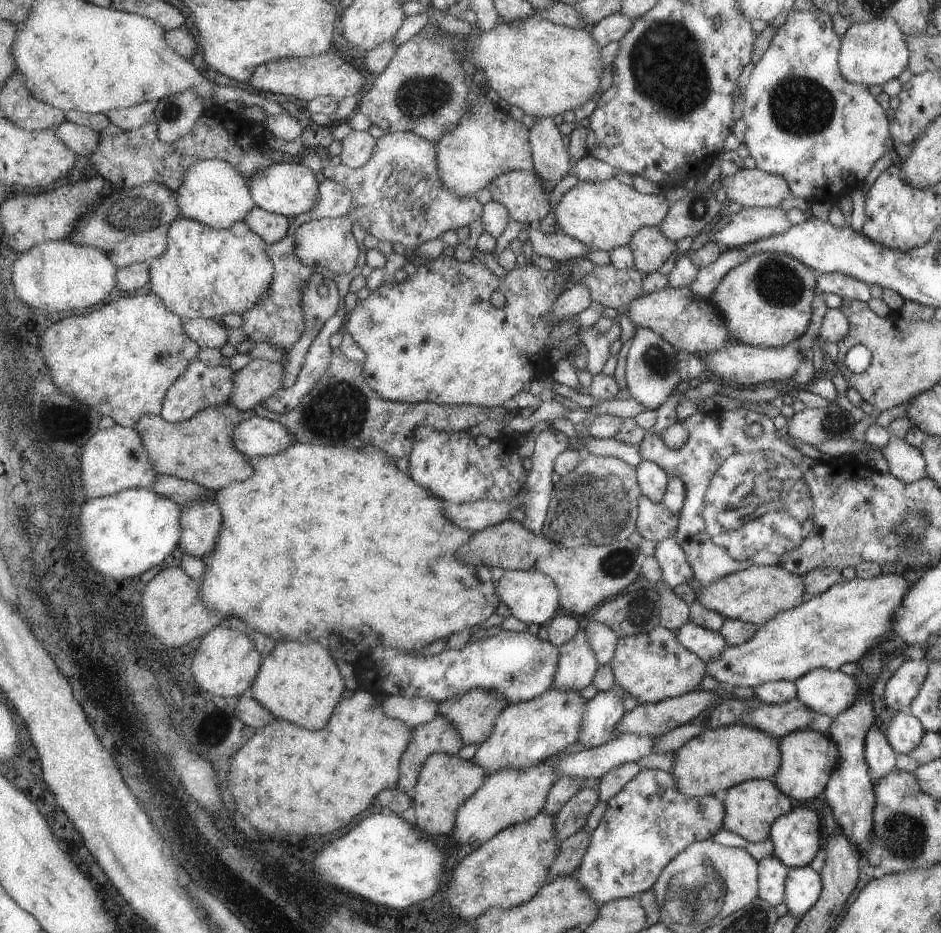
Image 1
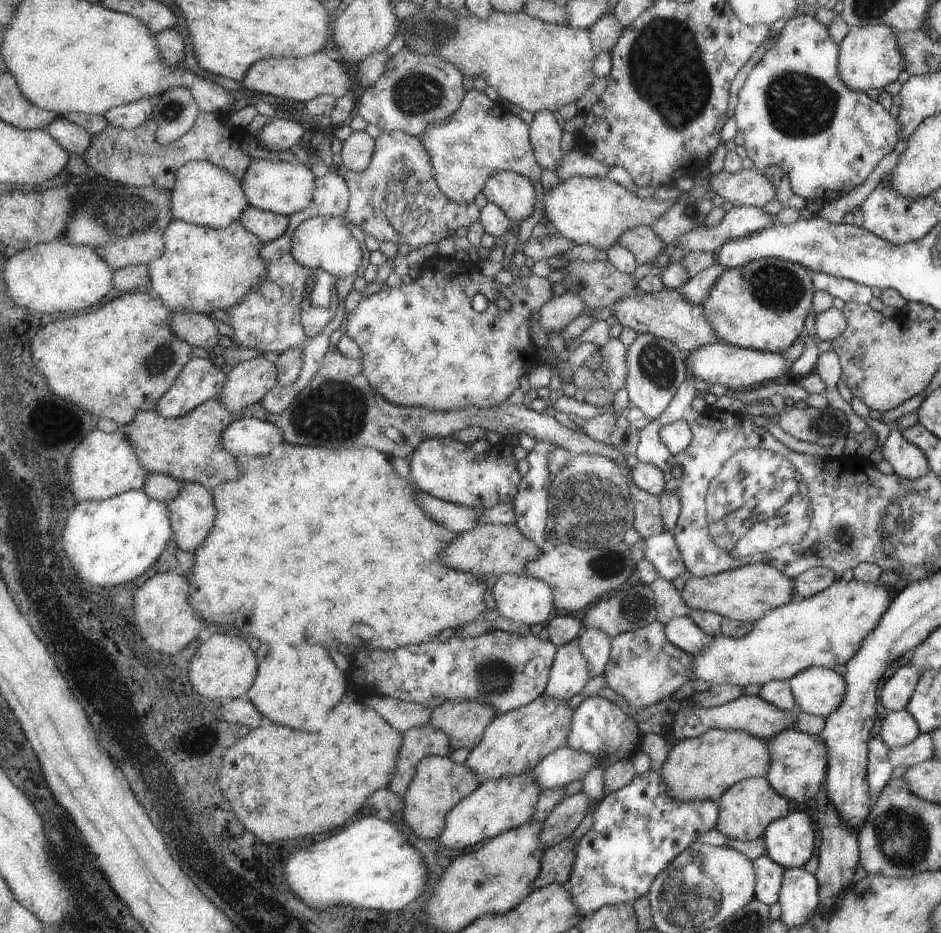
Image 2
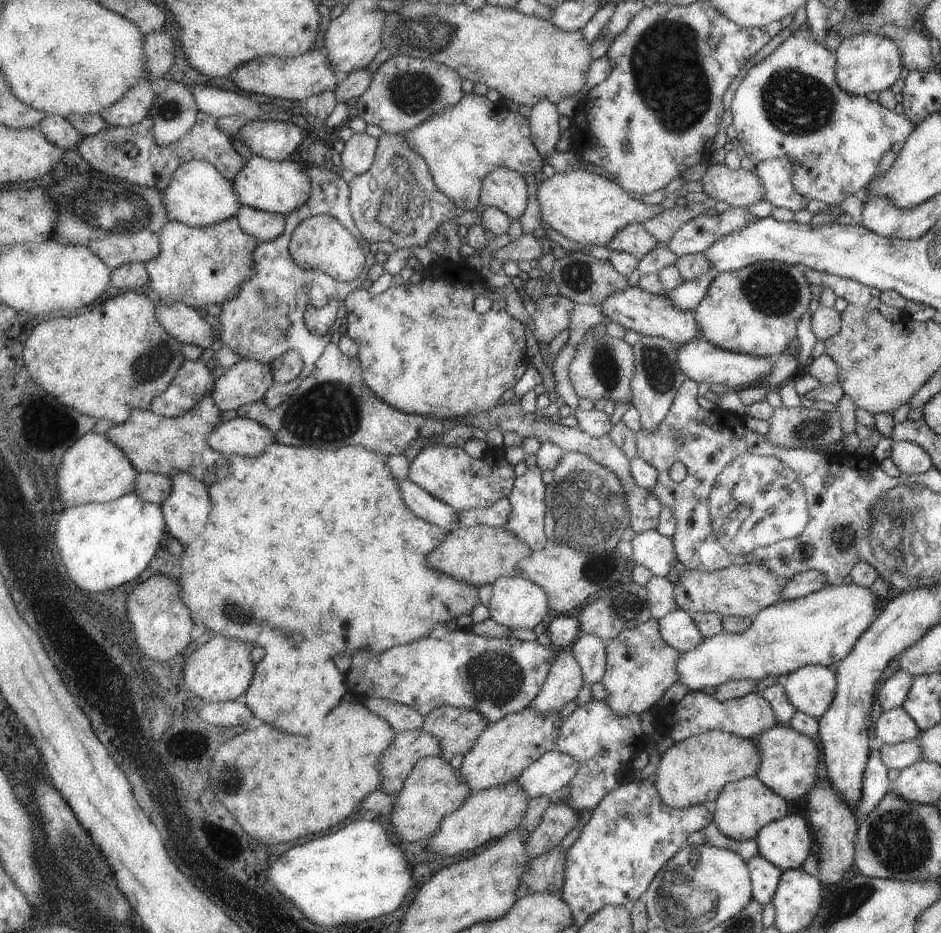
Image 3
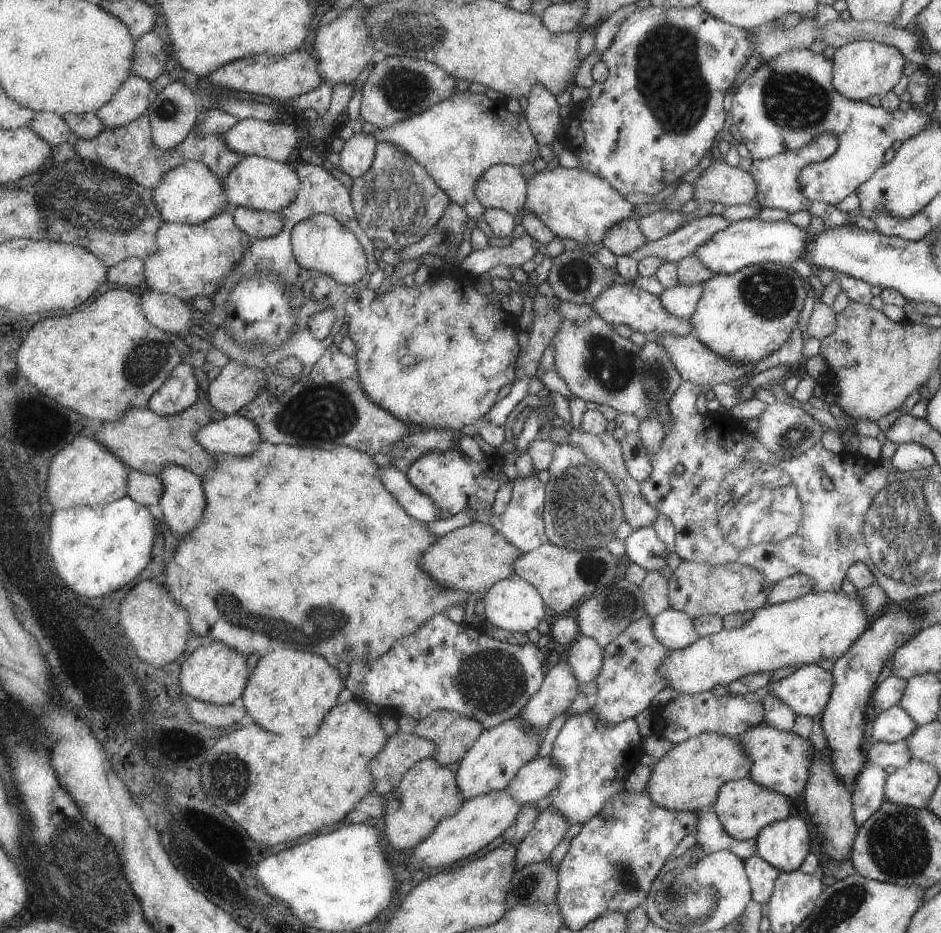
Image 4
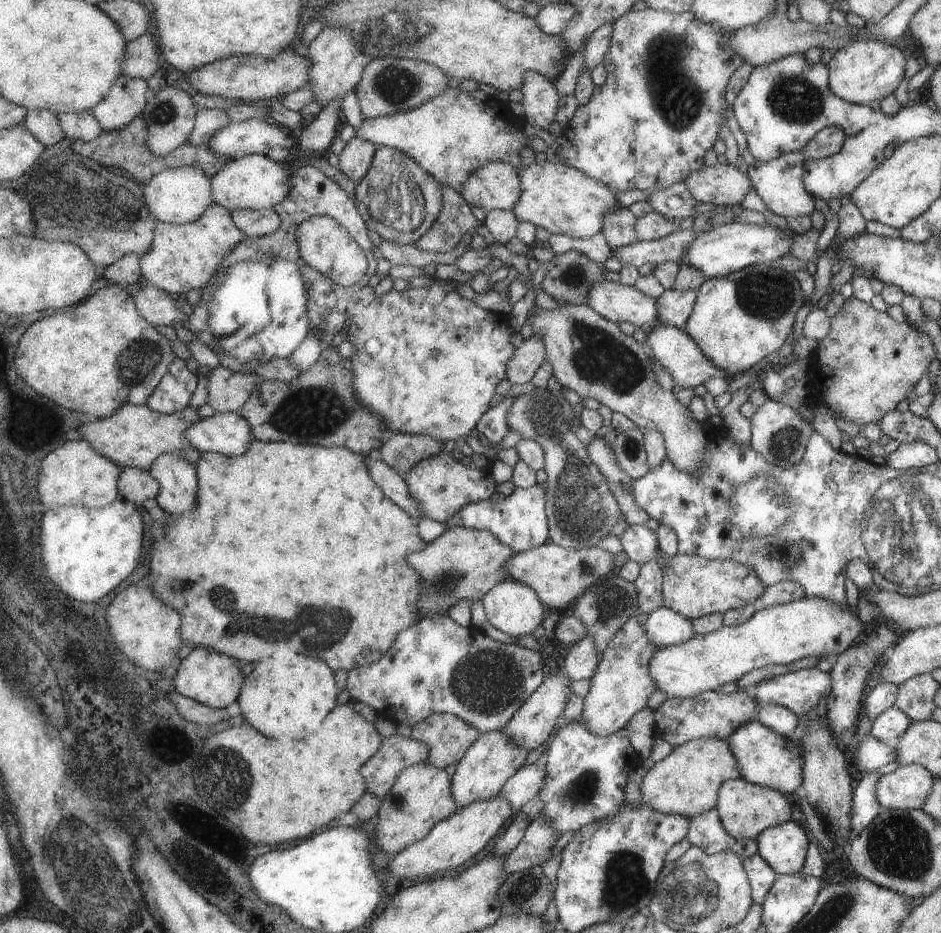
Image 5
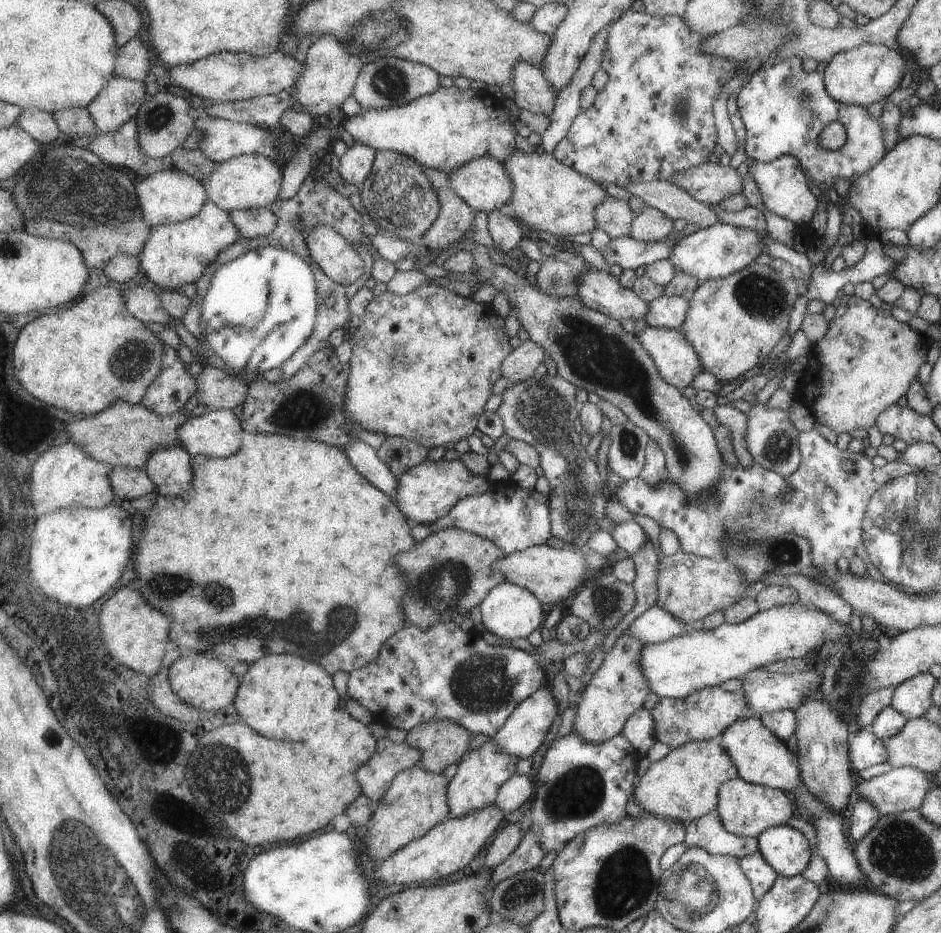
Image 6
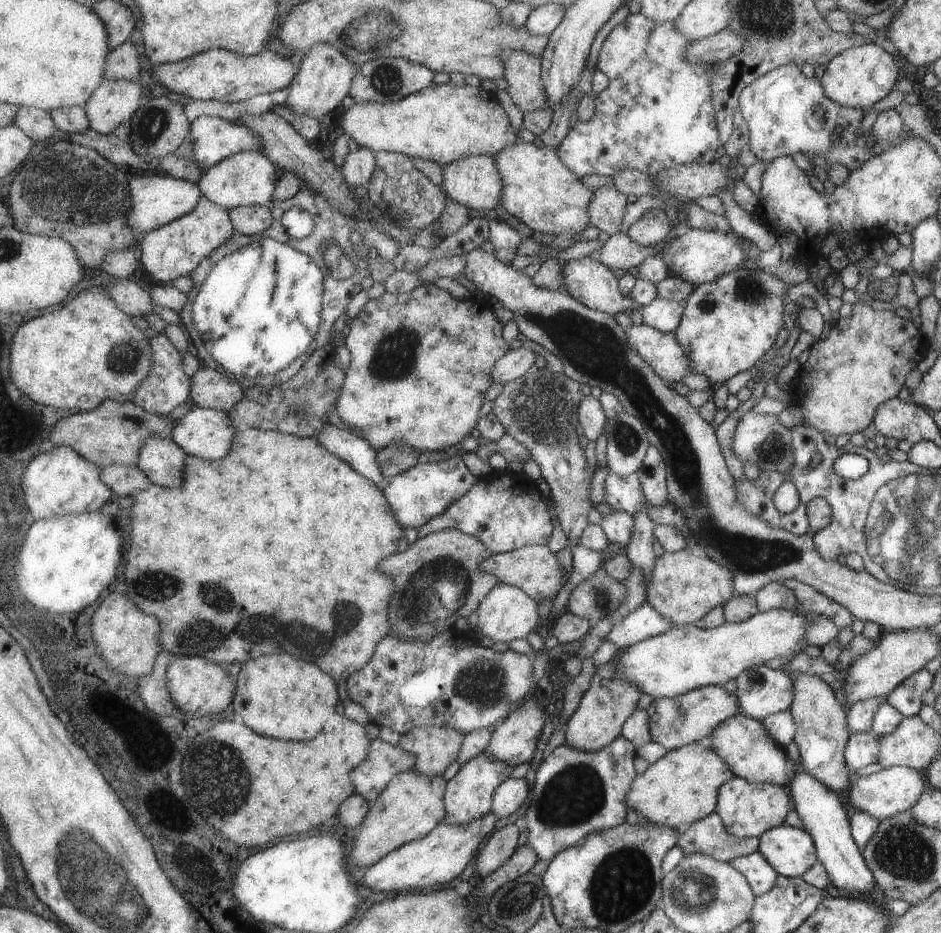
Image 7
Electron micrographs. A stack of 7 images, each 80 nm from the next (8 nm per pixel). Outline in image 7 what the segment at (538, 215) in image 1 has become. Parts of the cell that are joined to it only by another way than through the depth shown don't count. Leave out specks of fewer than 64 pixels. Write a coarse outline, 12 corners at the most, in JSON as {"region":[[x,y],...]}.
{"region":[[495,157],[444,166],[449,197],[475,212],[502,204]]}

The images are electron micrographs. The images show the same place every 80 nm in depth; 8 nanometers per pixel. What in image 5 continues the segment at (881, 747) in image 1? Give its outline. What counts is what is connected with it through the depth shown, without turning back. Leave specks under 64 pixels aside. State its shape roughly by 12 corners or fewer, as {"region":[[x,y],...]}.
{"region":[[876,771],[858,774],[849,840],[883,810],[875,796]]}

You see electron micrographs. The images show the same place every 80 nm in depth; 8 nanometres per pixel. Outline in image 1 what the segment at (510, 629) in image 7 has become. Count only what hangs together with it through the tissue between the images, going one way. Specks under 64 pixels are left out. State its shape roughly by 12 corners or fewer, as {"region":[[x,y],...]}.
{"region":[[533,569],[507,571],[497,584],[513,617],[539,627],[560,592]]}

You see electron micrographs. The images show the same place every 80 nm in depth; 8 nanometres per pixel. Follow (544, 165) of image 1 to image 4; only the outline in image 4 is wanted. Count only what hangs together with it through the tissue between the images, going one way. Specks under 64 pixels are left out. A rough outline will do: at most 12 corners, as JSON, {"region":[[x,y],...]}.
{"region":[[534,85],[524,112],[538,145],[558,138],[555,97]]}

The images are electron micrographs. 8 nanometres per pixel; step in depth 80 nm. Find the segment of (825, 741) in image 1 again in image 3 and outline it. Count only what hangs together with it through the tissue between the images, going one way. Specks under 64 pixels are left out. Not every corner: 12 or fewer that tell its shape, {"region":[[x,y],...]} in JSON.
{"region":[[777,724],[755,741],[756,777],[785,800],[819,780],[811,737]]}

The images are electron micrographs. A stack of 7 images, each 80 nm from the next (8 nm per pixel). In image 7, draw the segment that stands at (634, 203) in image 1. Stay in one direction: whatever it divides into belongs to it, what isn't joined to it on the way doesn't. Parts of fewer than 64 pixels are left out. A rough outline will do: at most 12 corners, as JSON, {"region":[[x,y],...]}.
{"region":[[519,140],[495,158],[499,206],[561,239],[591,224],[593,189],[556,147]]}

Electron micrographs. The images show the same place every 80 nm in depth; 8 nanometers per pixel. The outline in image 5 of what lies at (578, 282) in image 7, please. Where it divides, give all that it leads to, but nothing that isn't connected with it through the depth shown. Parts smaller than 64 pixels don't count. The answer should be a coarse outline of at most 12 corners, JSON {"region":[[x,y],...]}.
{"region":[[599,281],[586,305],[607,320],[651,330],[656,301],[633,285]]}

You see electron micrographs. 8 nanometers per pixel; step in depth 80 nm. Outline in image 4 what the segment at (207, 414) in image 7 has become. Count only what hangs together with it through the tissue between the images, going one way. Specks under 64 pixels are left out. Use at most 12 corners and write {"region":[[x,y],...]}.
{"region":[[239,413],[196,433],[213,454],[252,455],[265,442]]}

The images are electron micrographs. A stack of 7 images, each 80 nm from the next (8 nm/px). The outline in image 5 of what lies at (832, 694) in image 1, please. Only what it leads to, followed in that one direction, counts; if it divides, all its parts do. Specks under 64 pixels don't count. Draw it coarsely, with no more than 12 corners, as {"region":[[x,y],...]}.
{"region":[[814,666],[762,680],[749,694],[803,718],[831,684]]}

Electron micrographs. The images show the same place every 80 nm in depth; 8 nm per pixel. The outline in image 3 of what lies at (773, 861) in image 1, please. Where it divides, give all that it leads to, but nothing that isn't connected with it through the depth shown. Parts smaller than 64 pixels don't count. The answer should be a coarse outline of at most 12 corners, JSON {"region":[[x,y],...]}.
{"region":[[757,854],[748,860],[753,900],[772,902],[783,874]]}

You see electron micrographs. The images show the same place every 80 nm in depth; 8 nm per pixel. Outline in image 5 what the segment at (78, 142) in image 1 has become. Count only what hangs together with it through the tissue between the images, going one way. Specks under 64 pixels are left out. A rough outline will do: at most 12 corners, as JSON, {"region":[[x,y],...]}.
{"region":[[30,110],[23,126],[46,146],[67,137],[60,117]]}

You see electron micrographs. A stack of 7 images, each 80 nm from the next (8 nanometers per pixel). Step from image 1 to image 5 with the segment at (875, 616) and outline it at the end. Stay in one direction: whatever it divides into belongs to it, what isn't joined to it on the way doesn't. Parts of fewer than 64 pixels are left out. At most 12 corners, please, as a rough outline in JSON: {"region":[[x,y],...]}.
{"region":[[801,597],[653,653],[667,697],[835,657],[864,624]]}

